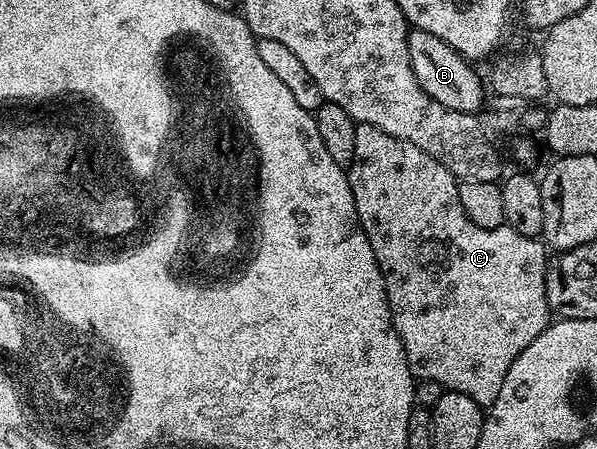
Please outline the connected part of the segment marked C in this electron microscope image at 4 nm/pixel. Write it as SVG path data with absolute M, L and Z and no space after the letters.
M356 123L357 139L353 142L353 162L346 169L347 181L353 190L353 198L357 206L357 218L369 238L369 246L373 246L373 254L377 258L377 266L383 275L385 290L387 291L387 305L391 308L391 321L397 330L397 334L403 343L407 369L411 371L415 380L428 380L429 382L441 382L445 390L460 392L473 402L481 406L489 406L501 394L501 386L505 382L505 374L509 374L509 366L517 362L517 354L547 329L553 313L545 298L545 274L549 263L549 252L542 239L517 234L517 230L508 228L494 228L485 230L473 222L461 210L461 198L459 197L459 181L437 158L425 154L413 142L405 142L401 138L393 138L393 134L385 134L385 130L377 130L377 126Z

